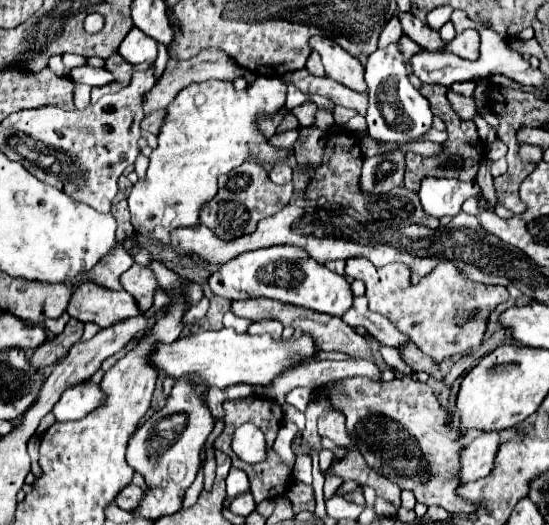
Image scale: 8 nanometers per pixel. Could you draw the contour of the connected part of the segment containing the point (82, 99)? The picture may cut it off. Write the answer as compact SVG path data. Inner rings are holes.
M75 84L75 106L77 108L85 108L89 104L89 94L91 94L91 86L87 84Z

